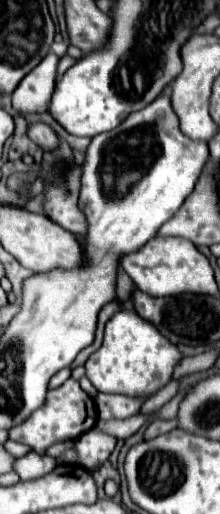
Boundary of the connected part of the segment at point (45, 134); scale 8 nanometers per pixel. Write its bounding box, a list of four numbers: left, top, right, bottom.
[28,122,60,152]

